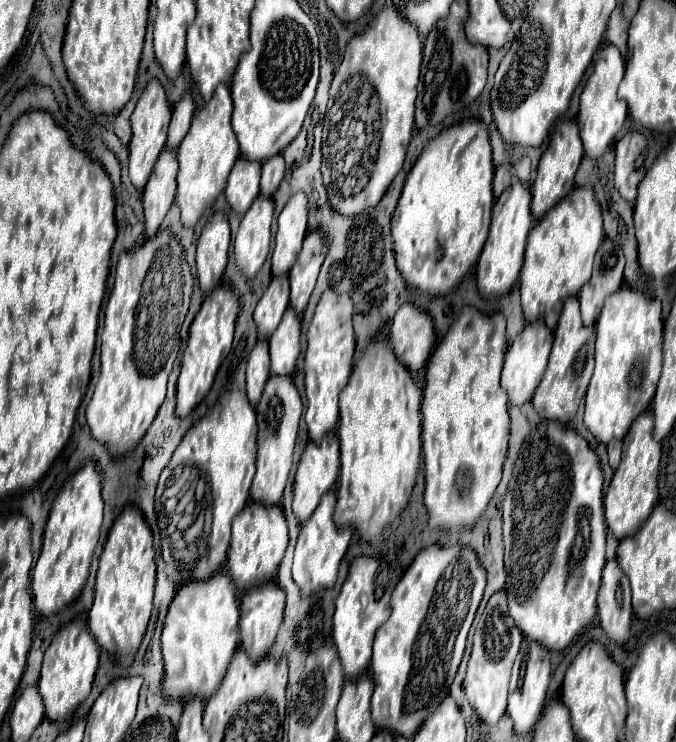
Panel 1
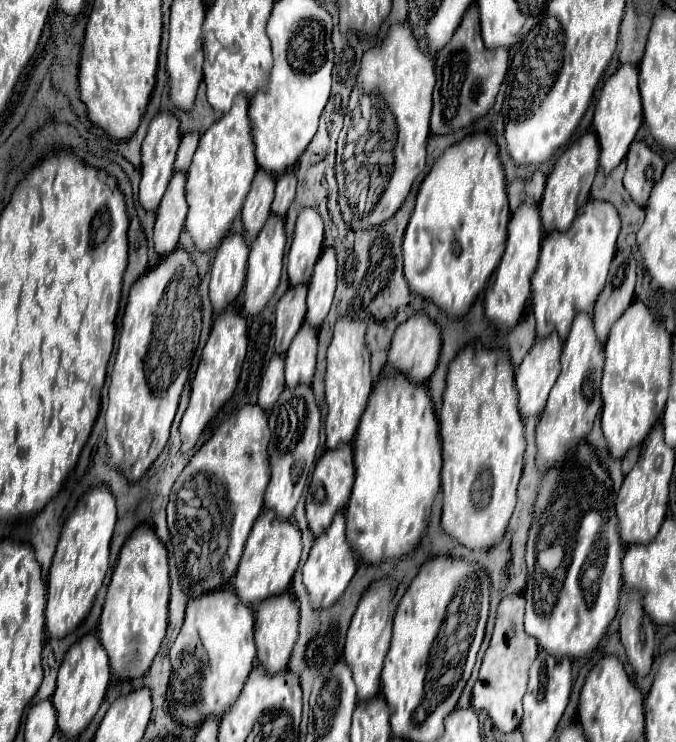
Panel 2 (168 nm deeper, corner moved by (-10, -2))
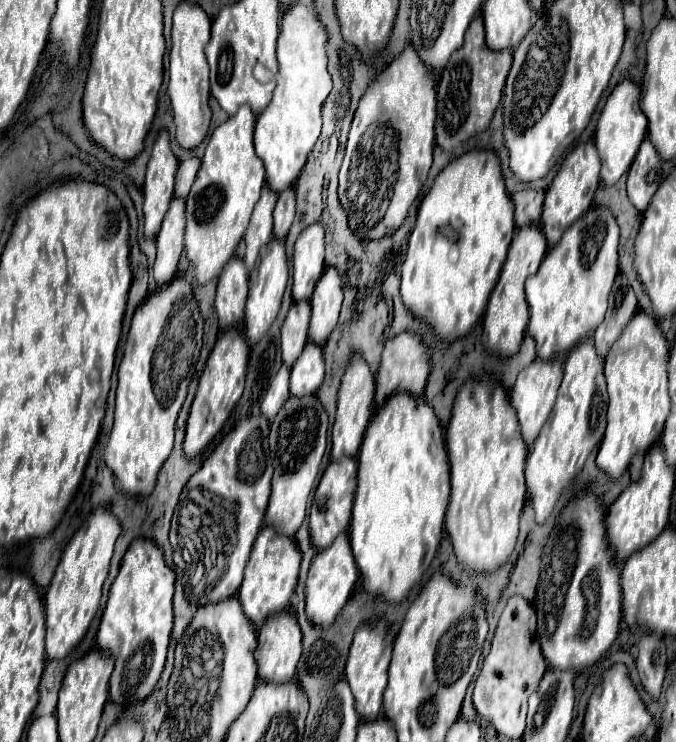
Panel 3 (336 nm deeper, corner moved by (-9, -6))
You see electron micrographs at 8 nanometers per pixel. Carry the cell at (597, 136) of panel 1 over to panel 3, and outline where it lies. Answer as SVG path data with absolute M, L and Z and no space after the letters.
M626 78L608 96L604 110L600 114L598 126L596 126L596 134L594 134L594 142L596 142L596 148L602 158L600 180L604 186L616 184L620 180L620 176L624 172L628 172L642 140L646 138L646 126L648 126L648 120L646 120L644 112L640 110L640 88L632 80Z

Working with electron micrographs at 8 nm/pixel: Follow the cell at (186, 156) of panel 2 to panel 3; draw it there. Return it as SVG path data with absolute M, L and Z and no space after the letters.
M188 158L188 160L180 162L180 168L176 172L176 190L174 190L176 198L182 198L182 200L188 198L198 170L200 170L200 160L198 158Z

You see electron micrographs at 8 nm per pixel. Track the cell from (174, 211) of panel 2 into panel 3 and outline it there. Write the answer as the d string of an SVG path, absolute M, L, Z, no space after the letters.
M174 198L174 202L170 202L170 210L166 212L162 228L156 236L158 256L154 262L154 278L158 286L166 286L176 278L178 260L184 250L184 226L186 226L184 200Z

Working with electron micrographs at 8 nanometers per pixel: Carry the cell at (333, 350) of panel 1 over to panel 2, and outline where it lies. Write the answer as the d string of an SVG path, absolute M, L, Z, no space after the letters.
M339 318L333 326L333 338L327 348L327 370L325 370L325 402L327 402L327 418L325 418L325 434L327 448L335 448L339 444L349 444L355 436L359 418L367 406L367 398L371 392L371 370L369 370L369 350L365 346L367 324L363 320Z

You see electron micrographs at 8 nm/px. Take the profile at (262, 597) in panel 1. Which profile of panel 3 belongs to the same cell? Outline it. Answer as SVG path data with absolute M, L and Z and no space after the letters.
M288 610L282 614L274 614L268 618L258 632L258 648L256 648L256 662L258 662L258 676L260 680L284 684L290 682L296 674L296 664L302 654L302 630L296 622L296 616Z

